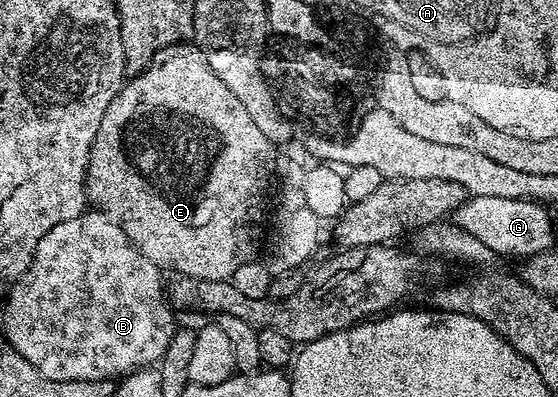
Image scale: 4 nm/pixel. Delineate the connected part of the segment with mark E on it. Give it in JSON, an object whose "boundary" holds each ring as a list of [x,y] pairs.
{"boundary":[[[195,43],[171,44],[158,54],[144,68],[144,71],[133,75],[121,88],[120,93],[106,106],[106,114],[102,114],[102,122],[98,126],[98,134],[94,134],[94,142],[88,159],[88,173],[84,189],[88,192],[88,204],[115,224],[126,234],[128,243],[132,244],[142,255],[154,262],[154,266],[165,273],[189,276],[195,280],[227,280],[231,281],[234,270],[238,266],[246,266],[246,262],[255,259],[259,253],[260,239],[265,239],[264,203],[268,200],[268,187],[273,187],[274,173],[278,159],[277,149],[258,130],[256,123],[250,119],[250,114],[242,102],[214,70],[210,70],[210,62],[206,62],[206,54],[196,47]]]}

